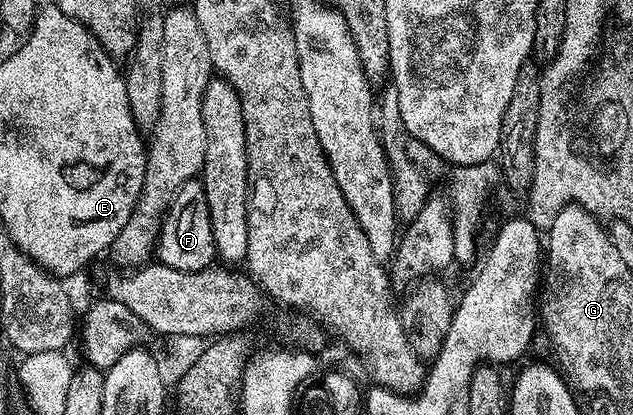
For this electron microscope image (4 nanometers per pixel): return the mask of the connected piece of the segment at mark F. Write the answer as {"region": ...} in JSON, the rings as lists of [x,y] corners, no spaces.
{"region":[[[200,178],[187,180],[181,187],[180,195],[169,206],[169,214],[165,216],[155,244],[155,255],[163,265],[180,271],[204,271],[214,266],[217,246],[211,229],[205,186],[201,184]]]}

